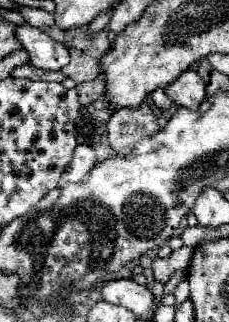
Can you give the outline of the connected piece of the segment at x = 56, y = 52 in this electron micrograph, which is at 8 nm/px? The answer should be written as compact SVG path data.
M29 24L17 26L17 36L23 44L23 48L29 52L29 60L33 66L39 66L41 70L61 70L63 66L69 64L69 50L55 42L53 38L49 38L45 32L41 32L39 28L33 28Z

